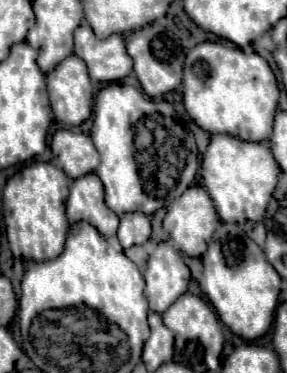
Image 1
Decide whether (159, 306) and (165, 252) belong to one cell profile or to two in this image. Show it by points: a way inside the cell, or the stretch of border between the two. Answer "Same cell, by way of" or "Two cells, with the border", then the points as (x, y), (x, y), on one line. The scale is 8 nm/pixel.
Same cell, by way of (177, 285)

